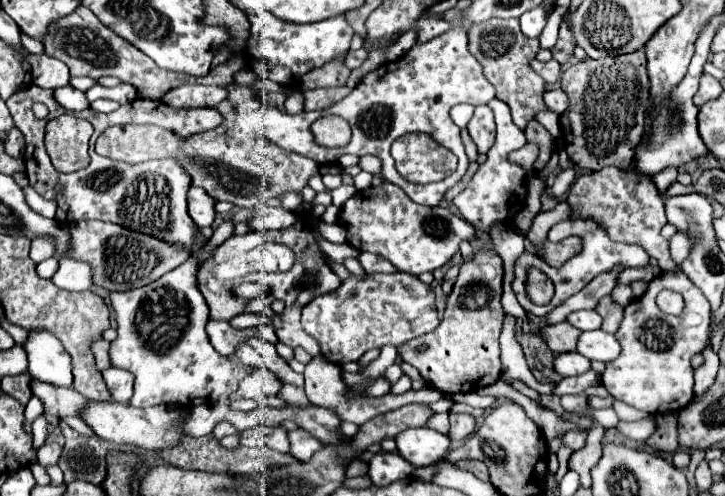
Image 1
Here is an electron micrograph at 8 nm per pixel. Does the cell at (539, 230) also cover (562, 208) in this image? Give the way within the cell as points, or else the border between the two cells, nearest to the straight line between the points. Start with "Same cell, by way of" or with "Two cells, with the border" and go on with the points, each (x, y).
Same cell, by way of (550, 218)

